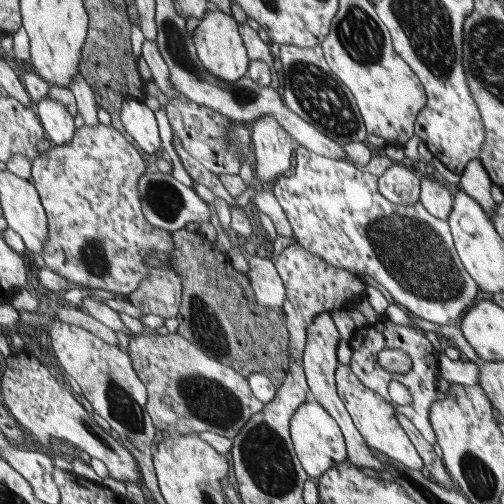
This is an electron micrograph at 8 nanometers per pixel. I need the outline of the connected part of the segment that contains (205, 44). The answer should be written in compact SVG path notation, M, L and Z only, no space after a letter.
M210 7L204 20L193 31L193 39L200 59L213 75L227 82L237 82L247 76L252 60L240 31L240 23L232 15L229 16L217 8Z

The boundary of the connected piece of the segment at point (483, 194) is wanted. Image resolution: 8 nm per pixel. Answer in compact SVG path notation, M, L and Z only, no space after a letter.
M473 159L464 168L461 173L459 183L460 191L470 196L481 208L485 214L493 216L496 209L496 203L489 195L489 186L492 182L488 177L487 171L483 168L479 159Z

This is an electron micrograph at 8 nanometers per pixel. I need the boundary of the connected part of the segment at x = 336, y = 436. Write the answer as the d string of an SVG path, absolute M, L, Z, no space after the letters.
M312 396L297 409L291 421L290 432L296 454L314 481L337 464L348 460L346 439L340 424Z

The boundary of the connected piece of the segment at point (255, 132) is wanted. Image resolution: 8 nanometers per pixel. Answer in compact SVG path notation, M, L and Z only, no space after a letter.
M271 115L258 118L252 126L255 177L261 182L271 182L291 168L293 154L300 143Z

